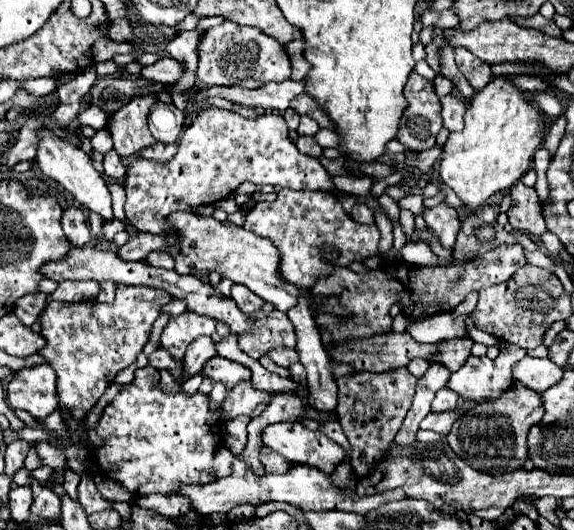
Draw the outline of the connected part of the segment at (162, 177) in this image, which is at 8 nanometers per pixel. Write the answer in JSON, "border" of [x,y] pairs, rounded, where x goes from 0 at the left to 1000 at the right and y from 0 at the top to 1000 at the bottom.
{"border":[[[364,202],[347,213],[347,221],[322,243],[322,251],[312,262],[312,285],[308,292],[291,308],[270,308],[270,304],[232,304],[221,315],[221,383],[218,383],[218,406],[221,417],[242,432],[260,436],[267,443],[284,443],[294,462],[312,462],[315,447],[308,432],[291,425],[291,409],[305,398],[336,398],[347,387],[375,387],[378,379],[402,368],[423,342],[437,342],[448,353],[455,349],[490,349],[500,357],[528,357],[528,360],[577,360],[580,345],[566,315],[556,308],[556,300],[542,292],[528,292],[514,270],[503,262],[503,243],[497,225],[486,213],[458,217],[451,225],[427,225],[413,213]]]}

